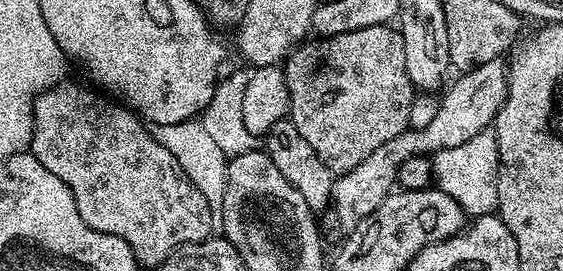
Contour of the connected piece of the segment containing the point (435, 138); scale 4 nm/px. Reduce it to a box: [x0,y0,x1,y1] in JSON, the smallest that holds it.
[329,60,508,231]

